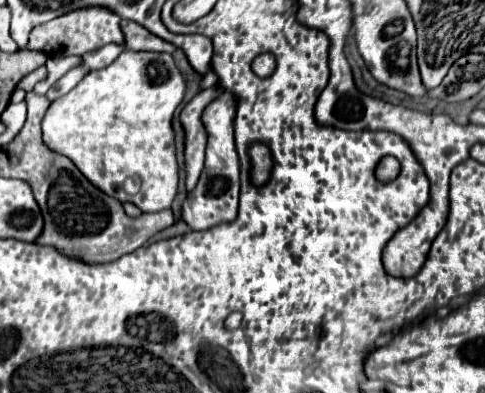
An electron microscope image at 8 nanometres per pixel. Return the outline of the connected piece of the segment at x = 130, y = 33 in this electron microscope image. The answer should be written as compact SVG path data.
M121 21L121 31L125 35L127 49L133 49L133 51L165 51L165 53L175 51L175 45L159 39L157 35L151 35L145 27L141 27L135 21Z

